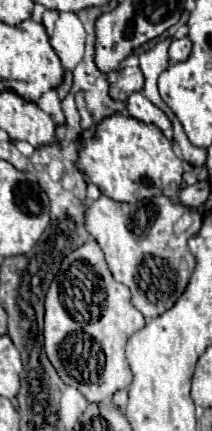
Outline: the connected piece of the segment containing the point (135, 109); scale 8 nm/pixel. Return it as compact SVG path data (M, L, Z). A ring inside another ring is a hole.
M133 92L129 98L127 98L127 112L137 118L137 120L143 120L143 122L149 122L149 124L155 124L159 126L163 132L171 128L171 120L167 118L167 114L163 110L159 110L149 98L145 98L141 92Z

